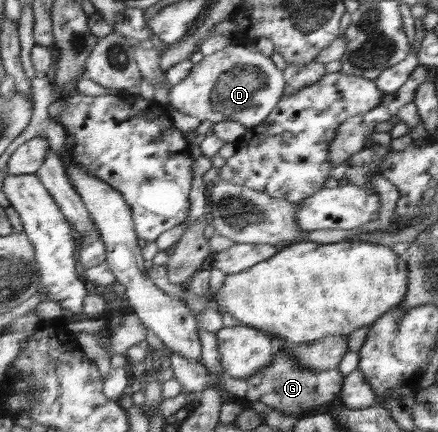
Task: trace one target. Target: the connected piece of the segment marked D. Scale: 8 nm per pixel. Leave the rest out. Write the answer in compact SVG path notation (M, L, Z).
M254 44L229 45L224 50L206 56L196 63L188 78L170 87L166 101L169 106L174 106L178 112L199 118L201 122L208 120L212 124L218 124L224 120L234 120L234 122L240 122L249 129L260 124L270 114L280 97L283 96L285 88L283 71L274 65L271 58L257 52Z

